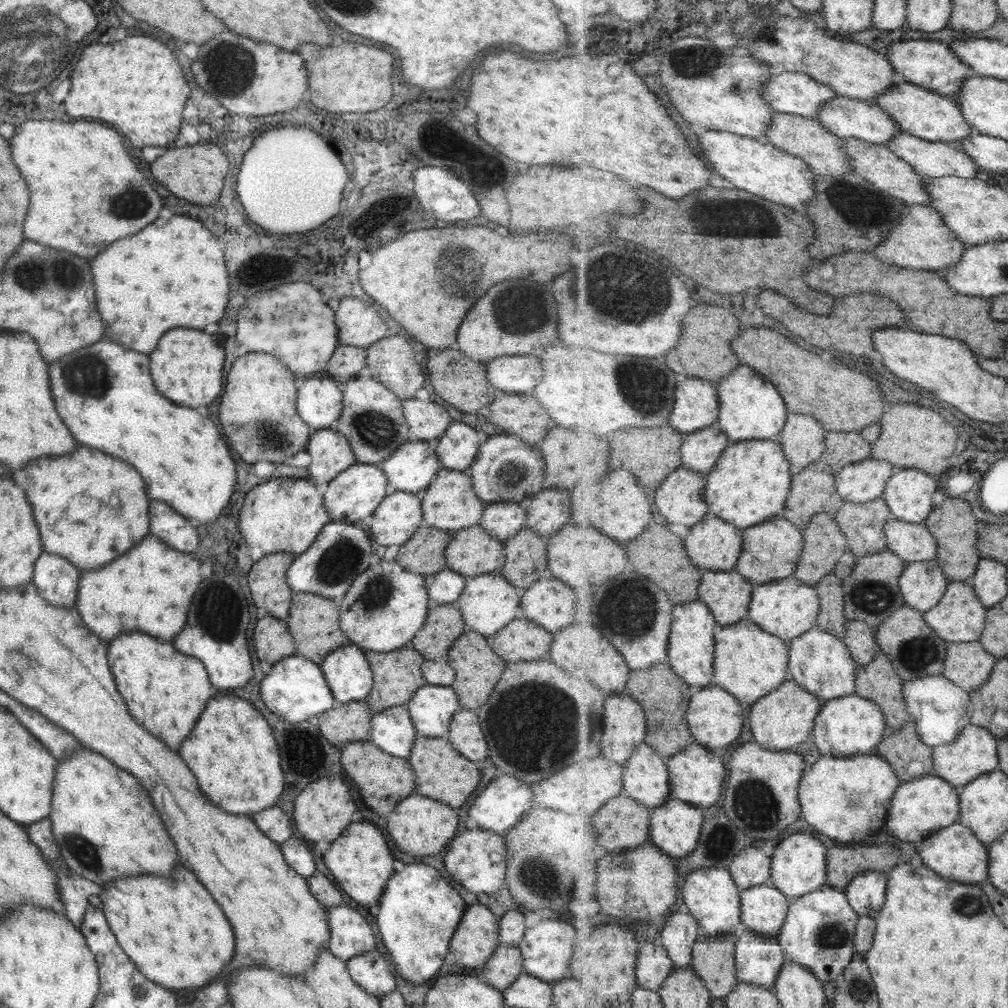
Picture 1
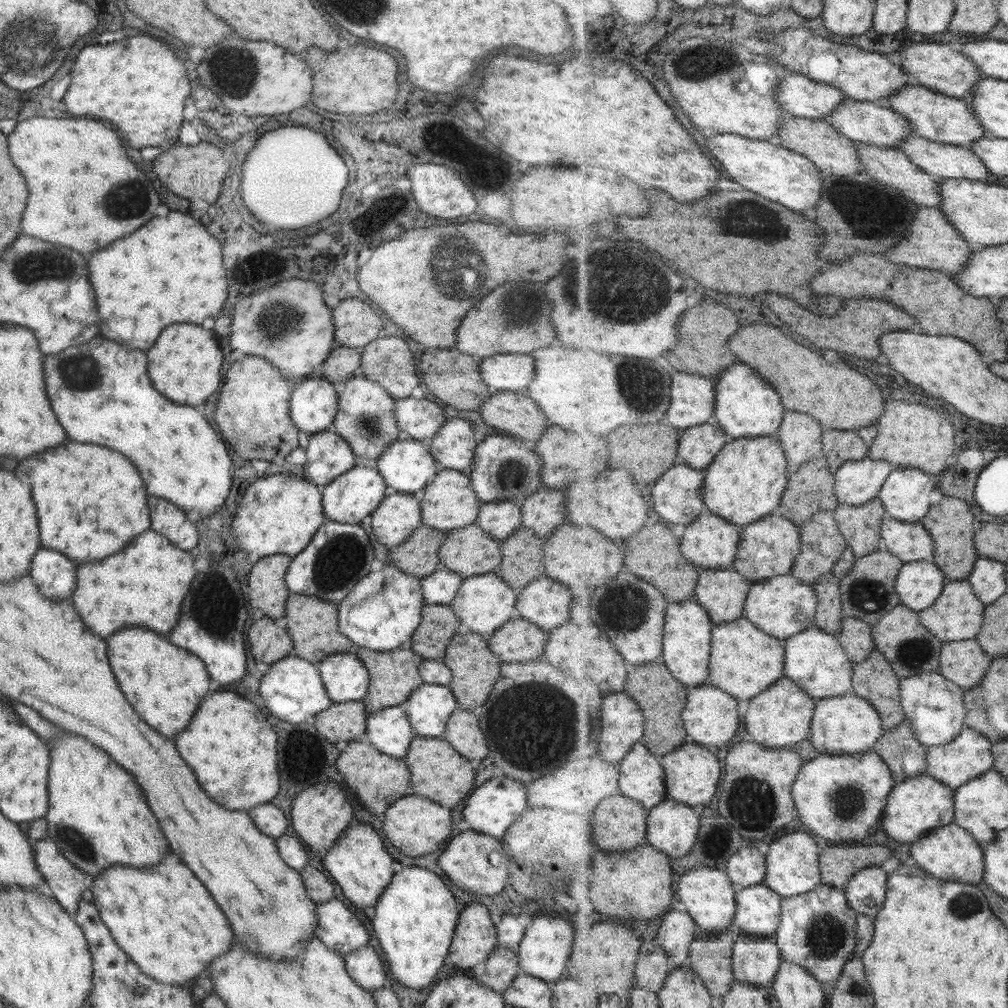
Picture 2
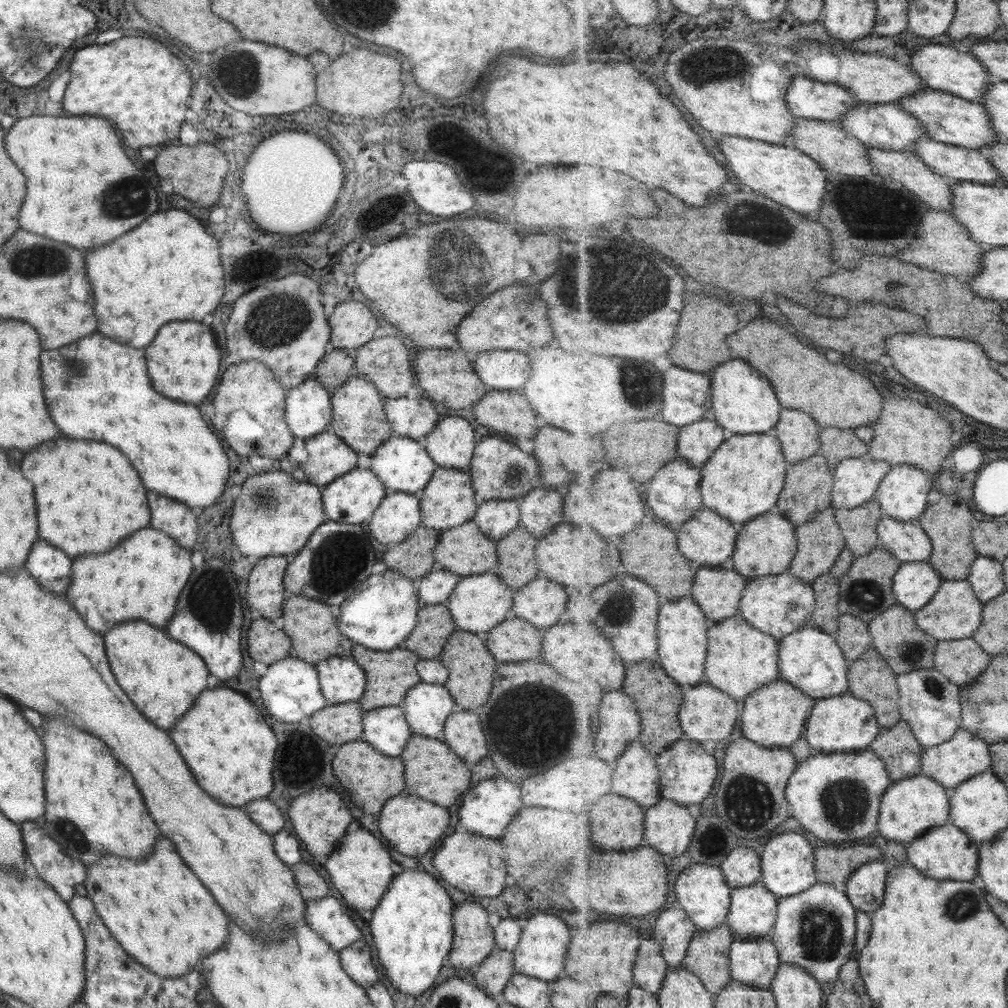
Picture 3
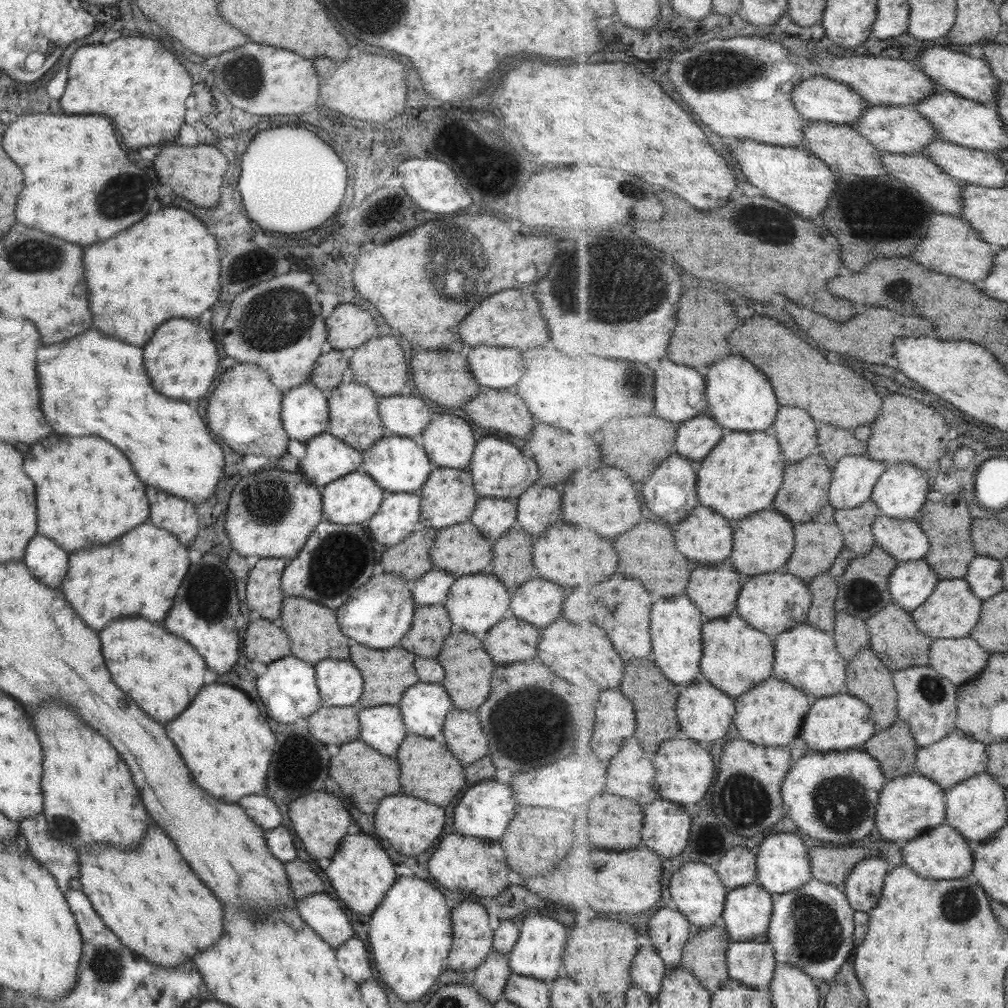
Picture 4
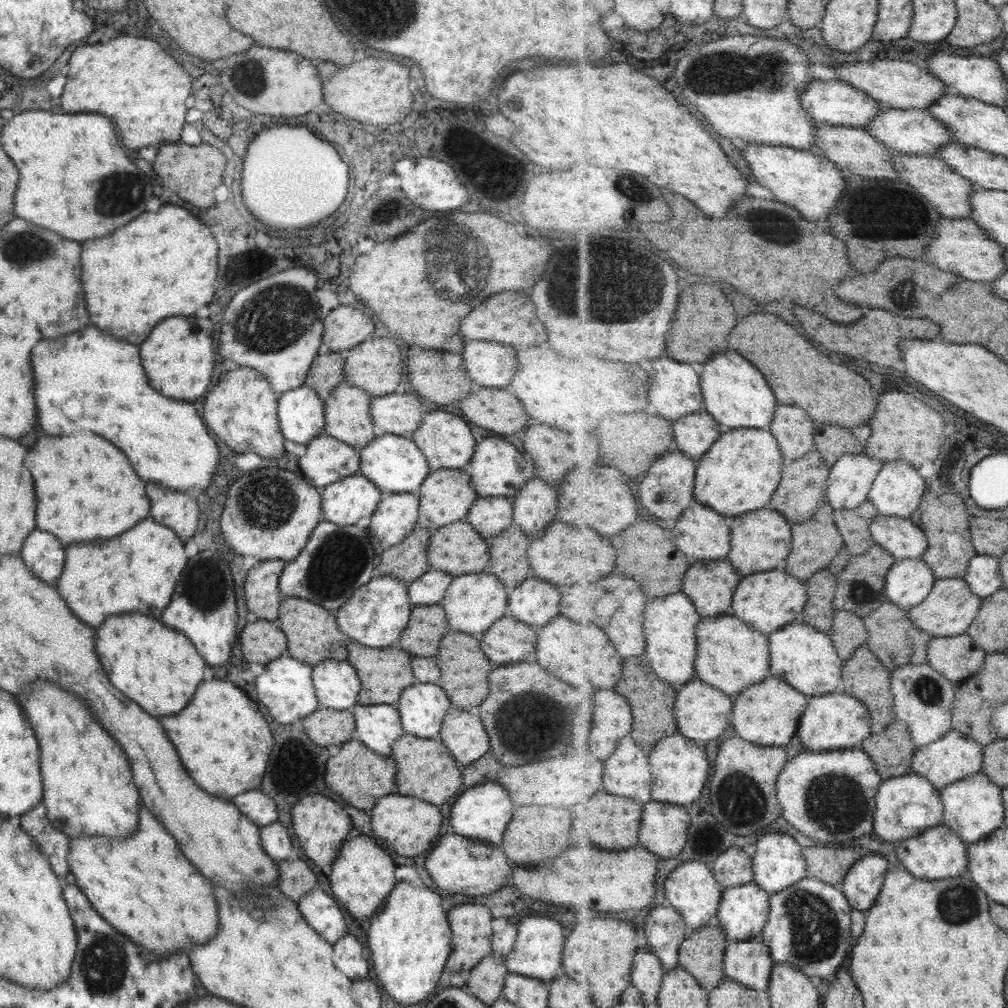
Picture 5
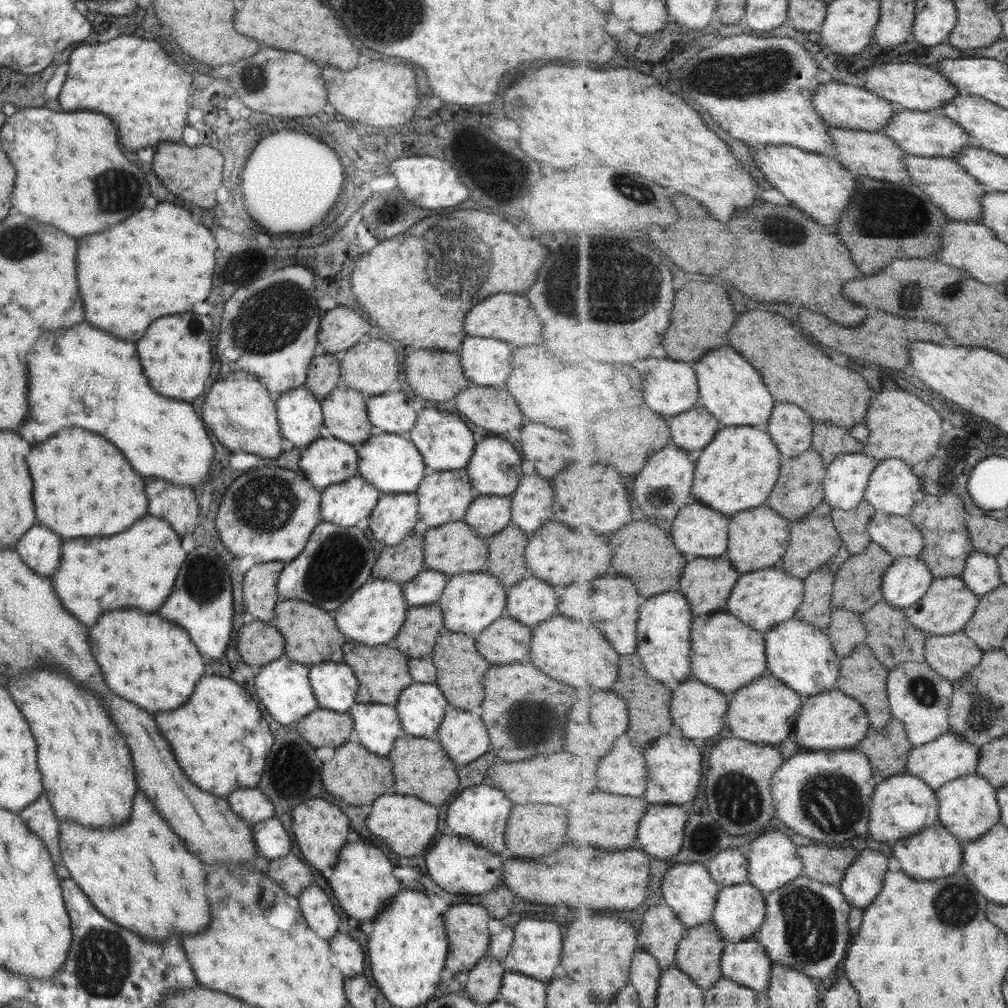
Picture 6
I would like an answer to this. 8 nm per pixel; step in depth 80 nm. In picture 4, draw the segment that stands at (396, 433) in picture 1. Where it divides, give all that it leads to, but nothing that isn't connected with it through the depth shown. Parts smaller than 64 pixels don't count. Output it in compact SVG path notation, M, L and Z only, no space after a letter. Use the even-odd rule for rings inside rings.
M359 384L337 386L326 398L328 407L327 432L335 439L358 451L364 451L375 444L381 437L381 425L377 416L376 397L369 388Z

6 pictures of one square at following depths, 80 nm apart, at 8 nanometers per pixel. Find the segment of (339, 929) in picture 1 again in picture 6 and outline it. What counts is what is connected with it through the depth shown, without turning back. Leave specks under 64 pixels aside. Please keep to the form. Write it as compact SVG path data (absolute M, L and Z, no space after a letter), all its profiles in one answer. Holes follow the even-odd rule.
M312 884L301 890L299 896L295 898L298 900L299 911L309 930L328 941L337 932L339 917L331 907L327 896Z

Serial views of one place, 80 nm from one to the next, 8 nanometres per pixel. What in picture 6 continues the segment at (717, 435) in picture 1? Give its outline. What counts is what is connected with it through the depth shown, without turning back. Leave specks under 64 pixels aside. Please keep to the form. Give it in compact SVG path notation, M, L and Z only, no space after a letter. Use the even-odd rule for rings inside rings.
M702 405L669 418L672 444L693 456L713 442L725 426Z

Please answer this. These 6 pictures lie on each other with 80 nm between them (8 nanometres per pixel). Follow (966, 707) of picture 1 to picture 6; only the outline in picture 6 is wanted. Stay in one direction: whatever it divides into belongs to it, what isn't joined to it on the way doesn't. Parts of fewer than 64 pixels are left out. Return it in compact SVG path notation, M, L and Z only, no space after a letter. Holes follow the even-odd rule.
M927 662L902 663L889 671L887 683L892 716L904 723L913 746L932 743L939 736L951 731L953 681L941 676Z

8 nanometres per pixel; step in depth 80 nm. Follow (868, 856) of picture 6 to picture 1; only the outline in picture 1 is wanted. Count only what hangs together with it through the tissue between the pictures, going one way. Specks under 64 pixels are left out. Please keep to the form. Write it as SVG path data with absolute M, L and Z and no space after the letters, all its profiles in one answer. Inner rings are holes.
M873 870L855 875L845 894L860 916L878 919L886 903L888 880L886 873Z

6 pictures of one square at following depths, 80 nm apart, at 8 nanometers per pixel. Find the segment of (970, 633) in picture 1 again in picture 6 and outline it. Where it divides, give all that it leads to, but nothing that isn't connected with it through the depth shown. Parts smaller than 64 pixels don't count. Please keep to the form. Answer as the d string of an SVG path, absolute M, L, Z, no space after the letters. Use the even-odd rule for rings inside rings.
M948 576L935 578L929 592L912 607L903 609L917 628L920 628L928 635L945 636L963 632L966 624L976 613L980 597L968 587L962 577Z

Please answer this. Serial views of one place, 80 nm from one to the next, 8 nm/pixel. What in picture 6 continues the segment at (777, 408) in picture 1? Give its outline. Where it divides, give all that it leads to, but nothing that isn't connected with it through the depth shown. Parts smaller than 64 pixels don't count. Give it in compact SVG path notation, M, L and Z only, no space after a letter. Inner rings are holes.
M731 346L709 350L695 365L699 377L701 405L713 413L725 426L761 426L766 429L771 410L775 406L773 396L763 384L761 374Z

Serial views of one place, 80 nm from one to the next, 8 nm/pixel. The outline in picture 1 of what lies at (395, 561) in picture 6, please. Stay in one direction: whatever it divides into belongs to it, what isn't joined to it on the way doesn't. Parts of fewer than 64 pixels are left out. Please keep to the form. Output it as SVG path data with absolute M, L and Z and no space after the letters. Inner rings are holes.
M421 525L397 550L394 560L407 572L434 575L444 564L444 548L453 532Z

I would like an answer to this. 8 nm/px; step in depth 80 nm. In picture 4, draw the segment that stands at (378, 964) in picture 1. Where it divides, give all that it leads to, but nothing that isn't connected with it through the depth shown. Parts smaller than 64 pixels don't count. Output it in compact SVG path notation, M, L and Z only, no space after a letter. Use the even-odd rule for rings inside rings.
M356 936L337 945L334 951L336 965L347 978L357 984L372 978L369 960L365 956L365 946Z

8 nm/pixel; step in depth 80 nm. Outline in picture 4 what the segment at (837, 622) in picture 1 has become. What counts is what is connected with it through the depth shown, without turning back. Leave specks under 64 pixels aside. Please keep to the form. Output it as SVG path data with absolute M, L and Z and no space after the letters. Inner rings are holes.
M828 572L817 575L808 581L812 591L812 607L809 609L808 622L823 632L833 634L836 627L836 600L840 585L838 578Z

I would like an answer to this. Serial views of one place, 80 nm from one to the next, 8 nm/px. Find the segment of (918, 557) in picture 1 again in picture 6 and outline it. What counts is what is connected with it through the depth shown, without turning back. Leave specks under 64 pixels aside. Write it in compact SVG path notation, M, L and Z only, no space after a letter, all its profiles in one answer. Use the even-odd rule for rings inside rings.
M877 511L868 528L872 542L880 544L894 557L919 557L925 537L909 517Z

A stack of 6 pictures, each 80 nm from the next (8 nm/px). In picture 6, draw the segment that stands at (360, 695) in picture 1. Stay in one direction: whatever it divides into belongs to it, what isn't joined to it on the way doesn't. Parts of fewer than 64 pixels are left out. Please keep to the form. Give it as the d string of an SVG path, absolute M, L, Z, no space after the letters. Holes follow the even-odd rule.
M323 662L308 667L308 681L317 706L335 712L346 712L358 687L355 676L345 664Z

